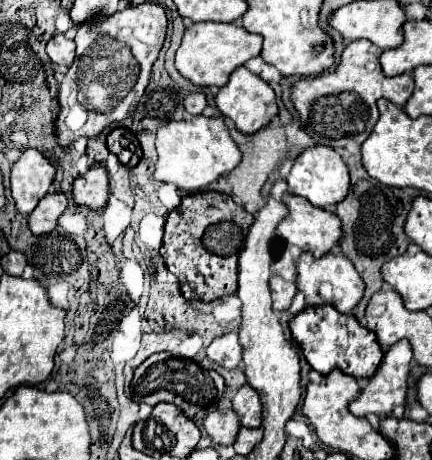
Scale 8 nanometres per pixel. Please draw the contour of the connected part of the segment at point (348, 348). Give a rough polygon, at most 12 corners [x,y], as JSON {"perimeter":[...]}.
{"perimeter":[[332,305],[290,319],[292,337],[322,375],[372,377],[382,349],[354,315]]}

